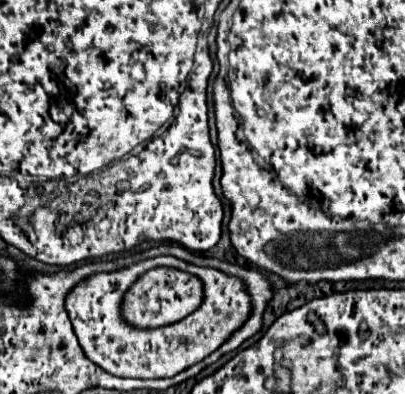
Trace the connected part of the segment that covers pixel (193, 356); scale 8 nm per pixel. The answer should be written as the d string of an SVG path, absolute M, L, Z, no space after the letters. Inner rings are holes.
M154 256L114 272L96 272L78 282L66 294L64 306L84 354L106 372L122 378L176 376L178 372L190 368L192 364L198 364L200 360L204 360L204 356L210 356L216 348L220 348L236 330L246 324L252 312L250 294L246 292L246 284L240 278L216 268L184 262L176 256ZM156 266L170 266L192 274L204 274L204 304L196 312L192 312L192 316L186 316L184 320L170 324L168 328L128 328L128 324L124 324L124 320L120 318L120 300L124 292L136 282L138 274L144 274L148 268Z

